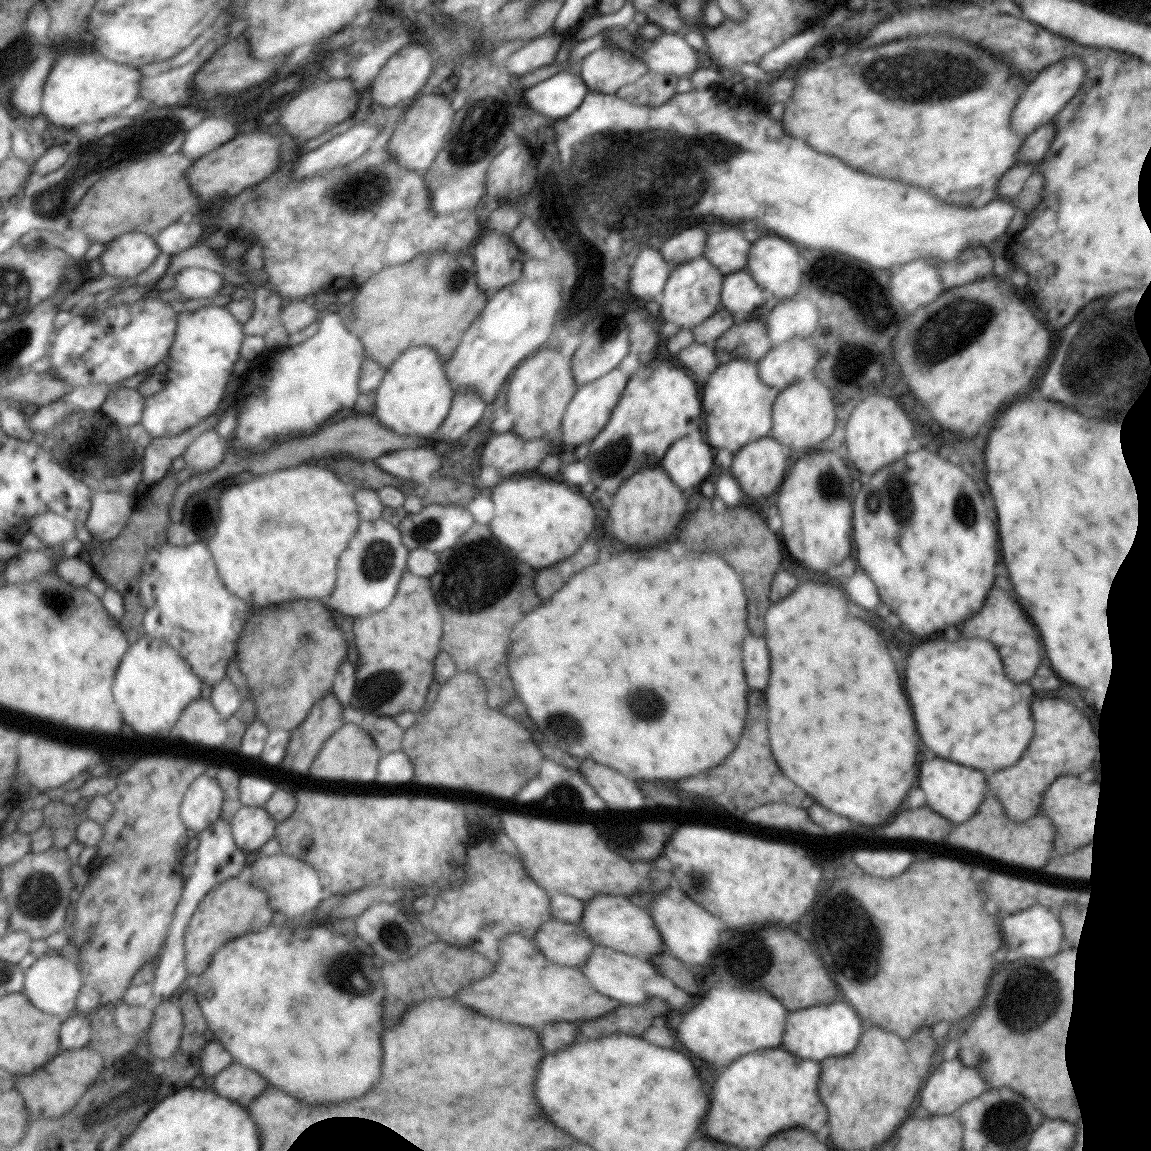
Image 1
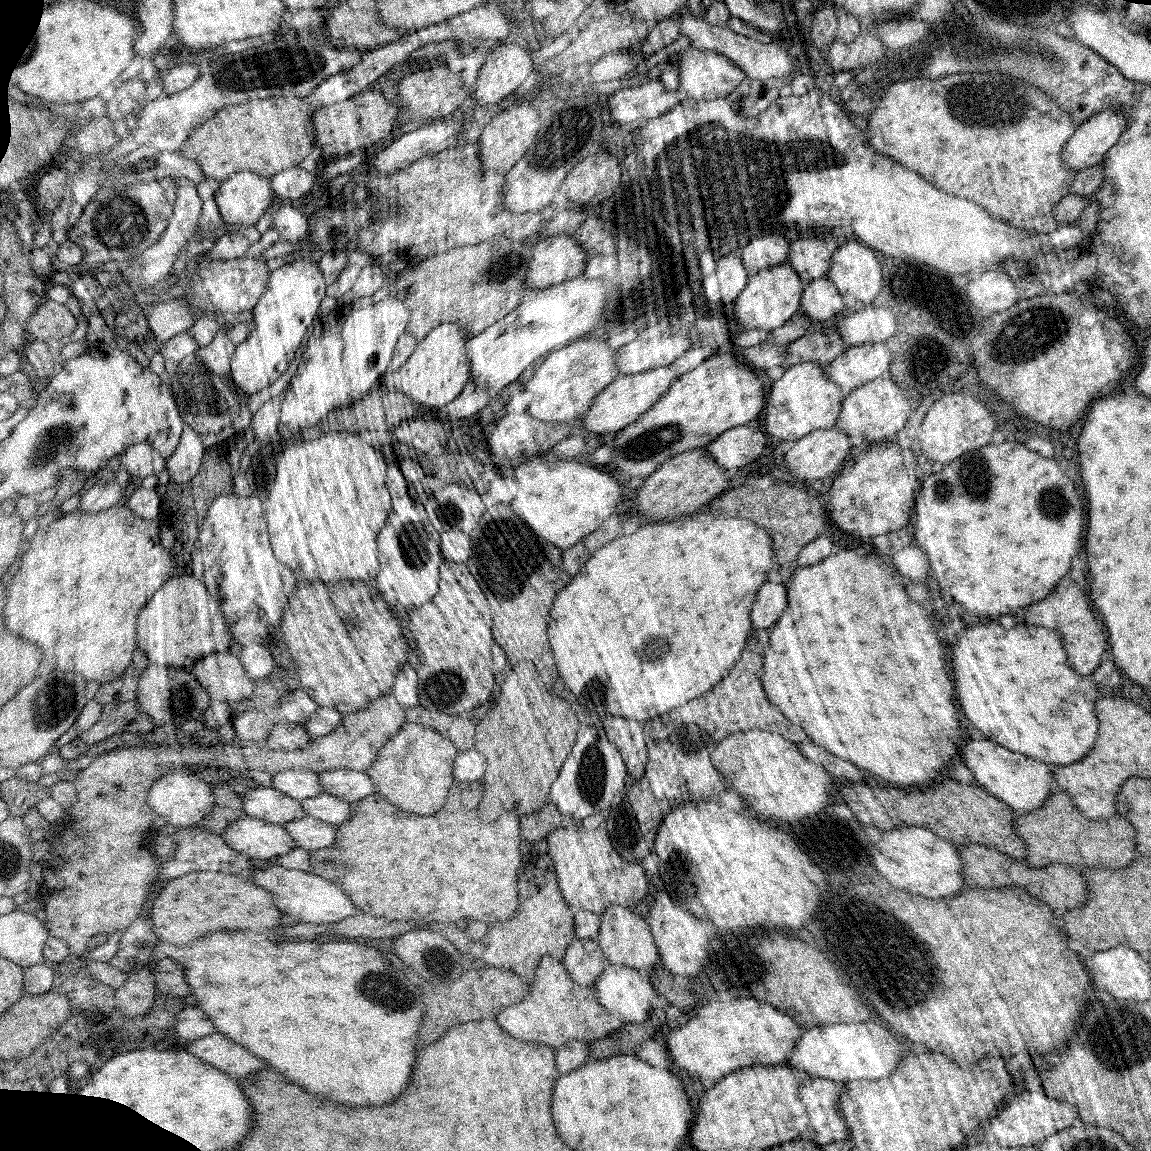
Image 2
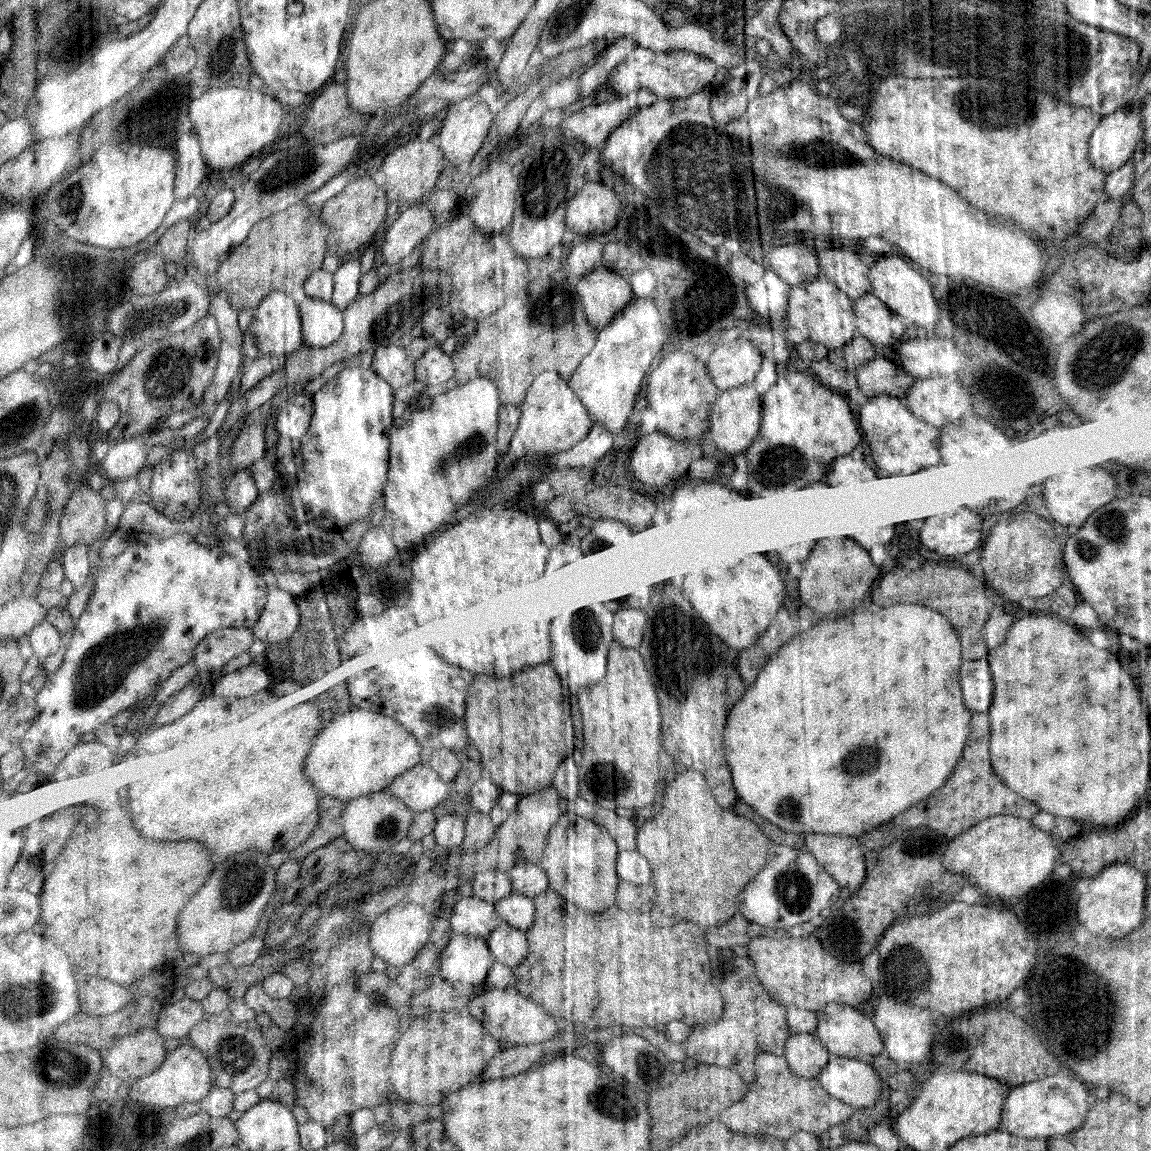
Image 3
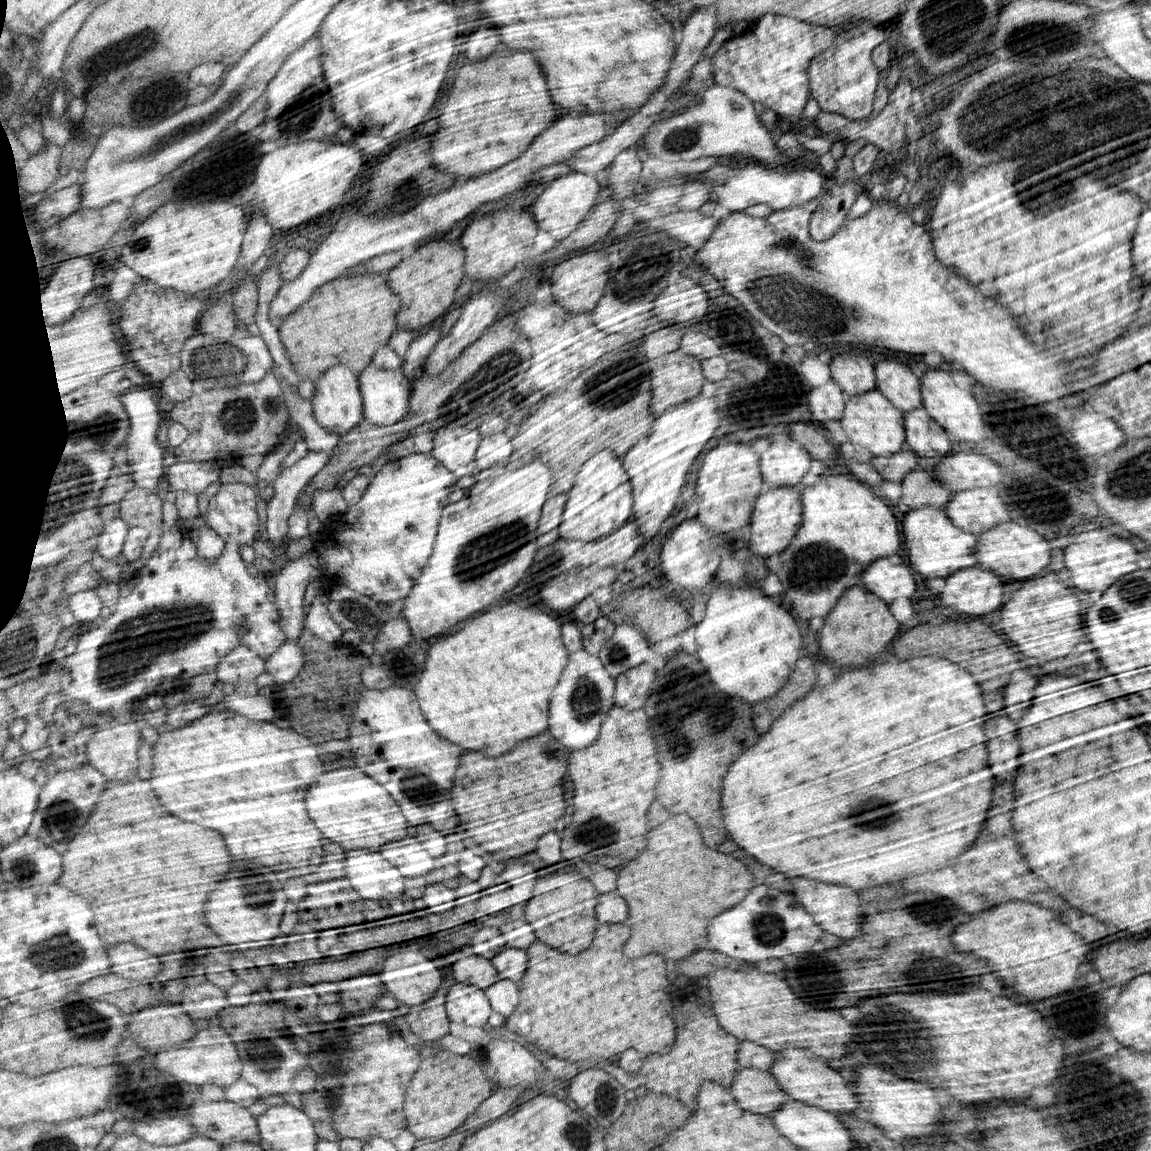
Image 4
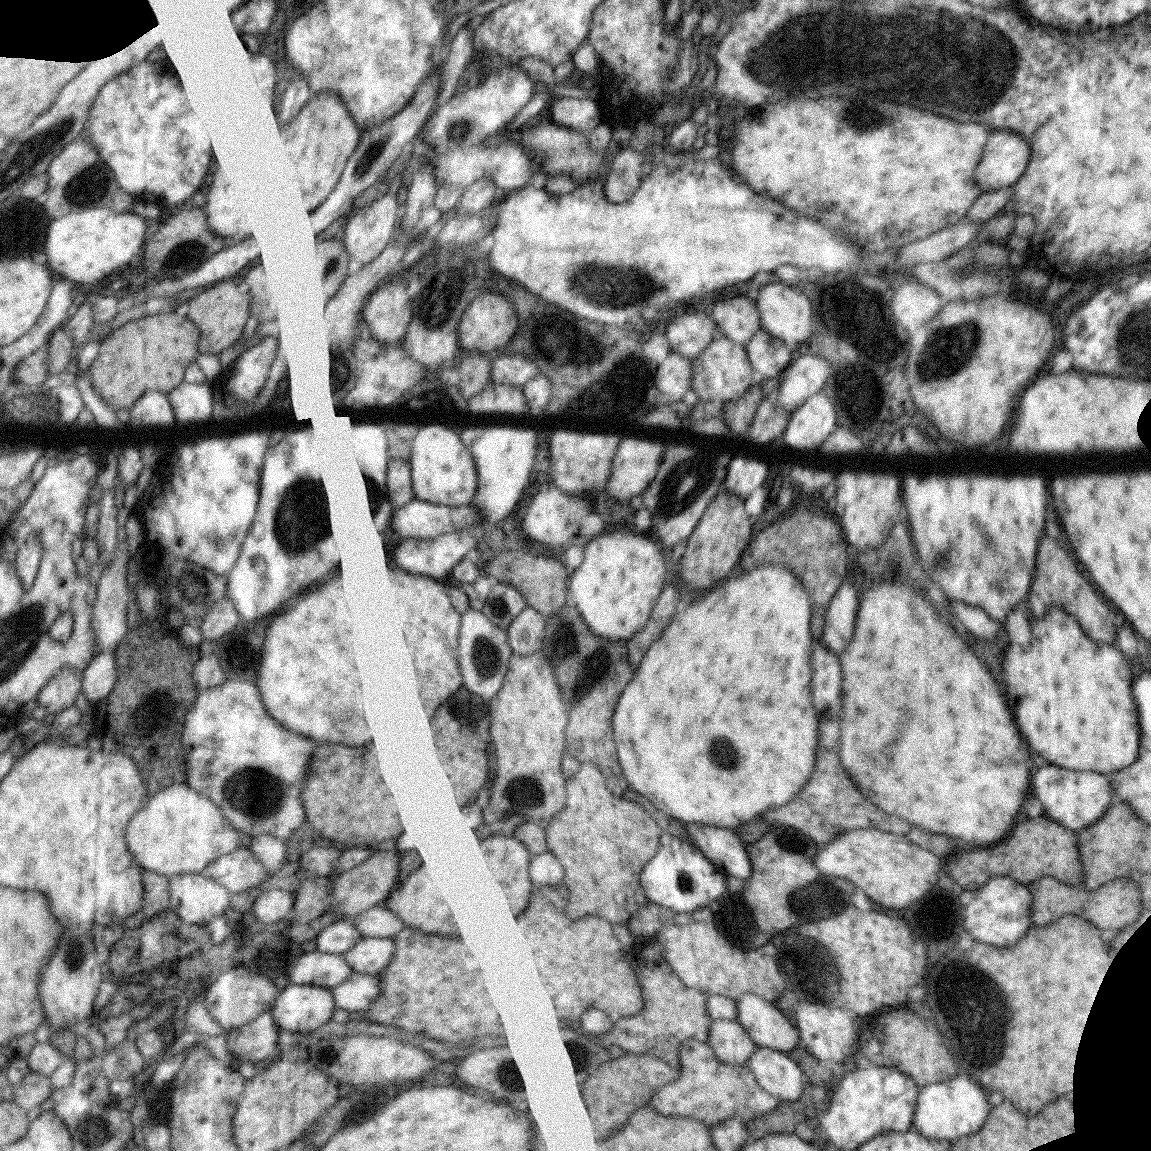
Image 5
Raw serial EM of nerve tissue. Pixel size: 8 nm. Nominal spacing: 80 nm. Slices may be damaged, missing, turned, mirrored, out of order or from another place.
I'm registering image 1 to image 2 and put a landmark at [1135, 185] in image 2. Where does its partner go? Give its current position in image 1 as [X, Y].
[1073, 155]

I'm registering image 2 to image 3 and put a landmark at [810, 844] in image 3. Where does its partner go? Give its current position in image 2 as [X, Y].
[611, 727]

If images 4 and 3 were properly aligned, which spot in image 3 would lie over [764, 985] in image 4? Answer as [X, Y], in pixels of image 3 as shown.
[804, 950]

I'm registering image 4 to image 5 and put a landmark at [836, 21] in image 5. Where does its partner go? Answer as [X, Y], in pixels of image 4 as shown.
[1015, 80]

